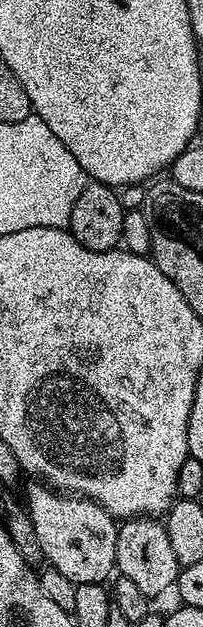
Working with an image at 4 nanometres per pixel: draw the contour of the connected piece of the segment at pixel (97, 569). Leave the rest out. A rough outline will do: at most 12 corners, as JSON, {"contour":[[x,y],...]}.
{"contour":[[40,481],[26,506],[47,566],[104,583],[117,520]]}

